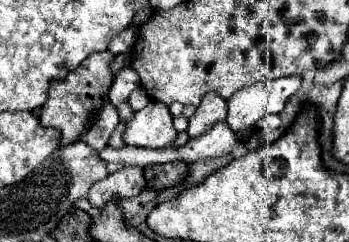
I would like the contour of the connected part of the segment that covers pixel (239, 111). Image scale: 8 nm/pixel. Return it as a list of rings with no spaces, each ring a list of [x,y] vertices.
[[[284,77],[272,83],[254,83],[240,89],[232,99],[228,99],[226,123],[234,133],[252,127],[260,117],[268,113],[280,113],[286,101],[300,89],[300,77]]]

